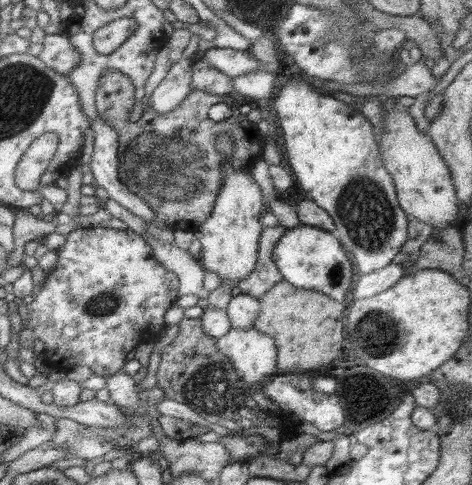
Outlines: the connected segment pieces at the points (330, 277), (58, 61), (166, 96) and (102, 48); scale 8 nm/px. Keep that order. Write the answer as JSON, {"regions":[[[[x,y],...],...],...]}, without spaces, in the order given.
{"regions":[[[[301,225],[287,229],[274,248],[273,260],[283,279],[292,286],[322,292],[338,302],[342,302],[346,294],[350,296],[357,278],[338,236],[314,226]]],[[[66,34],[45,35],[43,47],[37,57],[46,67],[68,75],[81,59],[80,53],[70,44]]],[[[174,58],[166,77],[154,89],[151,103],[159,113],[176,108],[193,89],[193,62],[190,59]]],[[[117,18],[104,26],[101,26],[92,35],[92,45],[103,55],[109,55],[117,48],[121,47],[124,41],[132,36],[138,28],[138,23],[134,18]]]]}

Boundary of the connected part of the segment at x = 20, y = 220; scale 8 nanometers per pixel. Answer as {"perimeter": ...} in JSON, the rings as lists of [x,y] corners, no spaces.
{"perimeter":[[[18,209],[15,212],[15,222],[13,226],[13,236],[14,236],[14,250],[8,255],[9,258],[9,267],[20,267],[25,256],[25,245],[32,240],[44,240],[46,235],[54,233],[55,230],[50,228],[48,222],[44,220],[38,220],[36,218],[37,210],[28,210],[28,209]]]}

